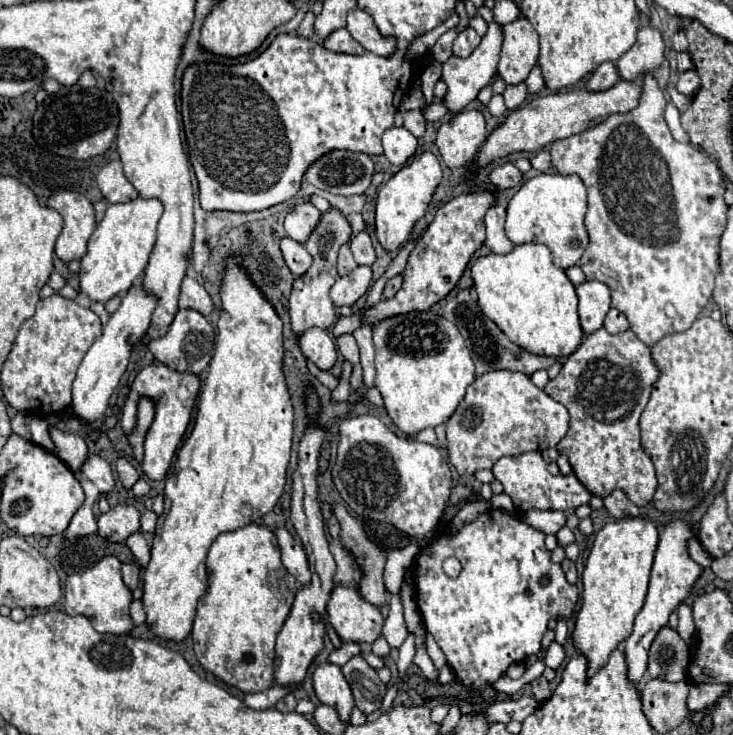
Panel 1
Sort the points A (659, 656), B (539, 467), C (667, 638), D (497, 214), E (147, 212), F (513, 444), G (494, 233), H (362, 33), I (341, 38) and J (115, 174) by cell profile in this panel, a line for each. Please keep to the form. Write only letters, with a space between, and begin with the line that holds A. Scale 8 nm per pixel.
A C
B
D G
E
F
H
I
J

